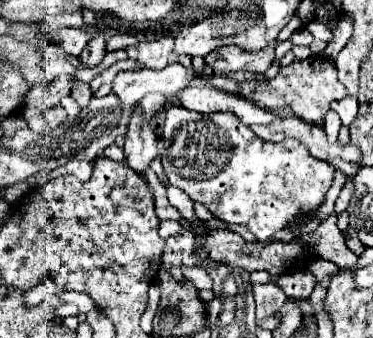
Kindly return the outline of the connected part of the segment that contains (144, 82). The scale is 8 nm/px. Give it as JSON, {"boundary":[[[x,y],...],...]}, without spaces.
{"boundary":[[[167,65],[163,71],[139,69],[139,71],[119,71],[113,83],[113,93],[125,105],[133,105],[149,93],[173,95],[187,87],[197,77],[197,71],[187,71],[183,65]]]}

